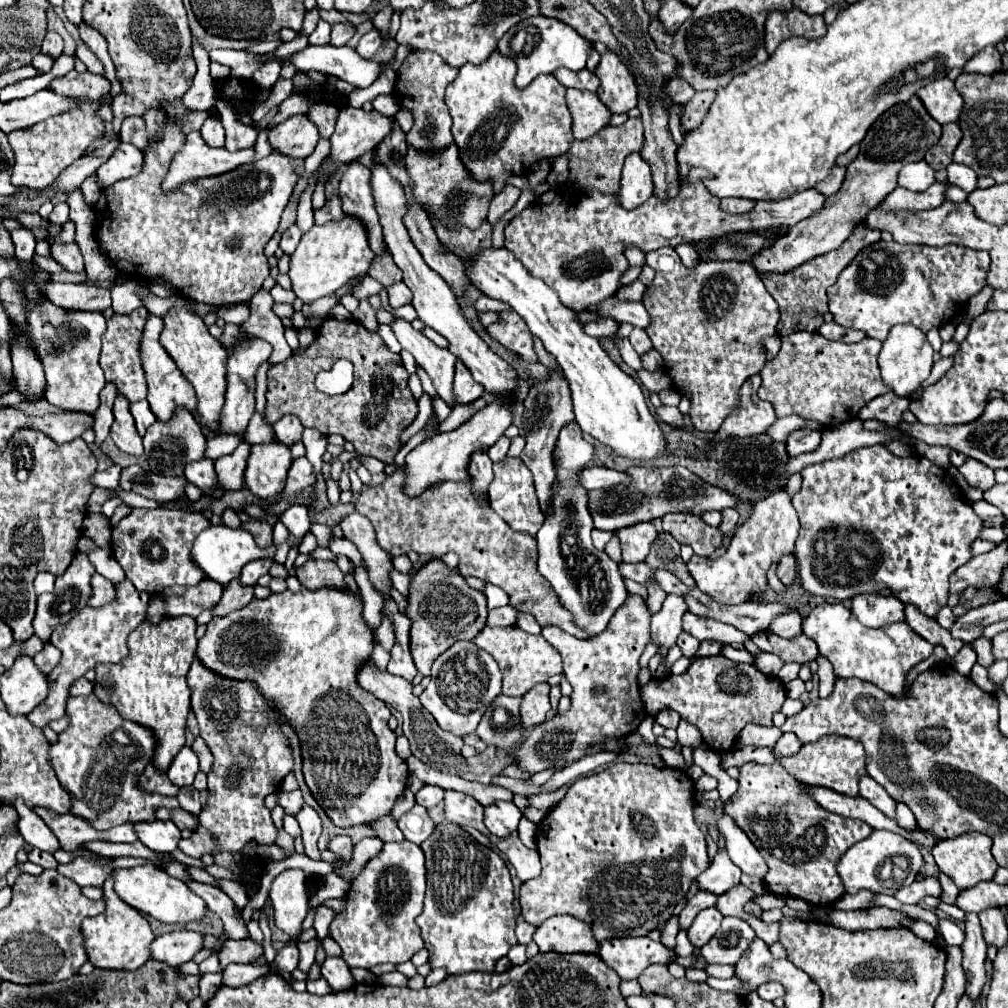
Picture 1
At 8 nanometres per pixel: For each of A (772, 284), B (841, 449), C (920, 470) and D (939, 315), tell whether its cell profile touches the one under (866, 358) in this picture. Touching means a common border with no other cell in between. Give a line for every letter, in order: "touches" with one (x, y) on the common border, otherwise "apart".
A: touches (797, 331)
B: touches (841, 423)
C: apart
D: touches (875, 338)

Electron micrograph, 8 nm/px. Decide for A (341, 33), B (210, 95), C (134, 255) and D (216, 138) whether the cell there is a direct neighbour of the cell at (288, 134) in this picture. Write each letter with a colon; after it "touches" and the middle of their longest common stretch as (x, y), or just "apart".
A: apart
B: apart
C: touches (281, 153)
D: apart

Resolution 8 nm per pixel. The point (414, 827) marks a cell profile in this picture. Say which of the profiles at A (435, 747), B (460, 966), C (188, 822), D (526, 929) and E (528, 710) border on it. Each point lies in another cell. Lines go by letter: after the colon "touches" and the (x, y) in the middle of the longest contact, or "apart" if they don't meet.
A: apart
B: touches (429, 835)
C: apart
D: apart
E: apart

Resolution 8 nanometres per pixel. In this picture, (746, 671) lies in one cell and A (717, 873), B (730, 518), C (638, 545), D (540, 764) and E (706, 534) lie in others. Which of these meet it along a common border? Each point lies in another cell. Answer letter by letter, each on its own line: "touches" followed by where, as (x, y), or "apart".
A: apart
B: apart
C: apart
D: touches (642, 701)
E: apart

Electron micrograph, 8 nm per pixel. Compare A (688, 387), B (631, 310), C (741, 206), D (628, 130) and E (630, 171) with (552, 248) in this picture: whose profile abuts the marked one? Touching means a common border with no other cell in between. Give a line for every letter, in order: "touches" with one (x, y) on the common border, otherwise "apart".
A: touches (658, 248)
B: touches (600, 302)
C: touches (735, 213)
D: touches (592, 188)
E: touches (632, 208)

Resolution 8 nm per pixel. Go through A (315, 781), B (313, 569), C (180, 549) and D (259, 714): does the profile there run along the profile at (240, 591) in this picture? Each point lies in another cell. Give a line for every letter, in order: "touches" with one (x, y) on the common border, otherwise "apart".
A: touches (235, 609)
B: apart
C: apart
D: apart

